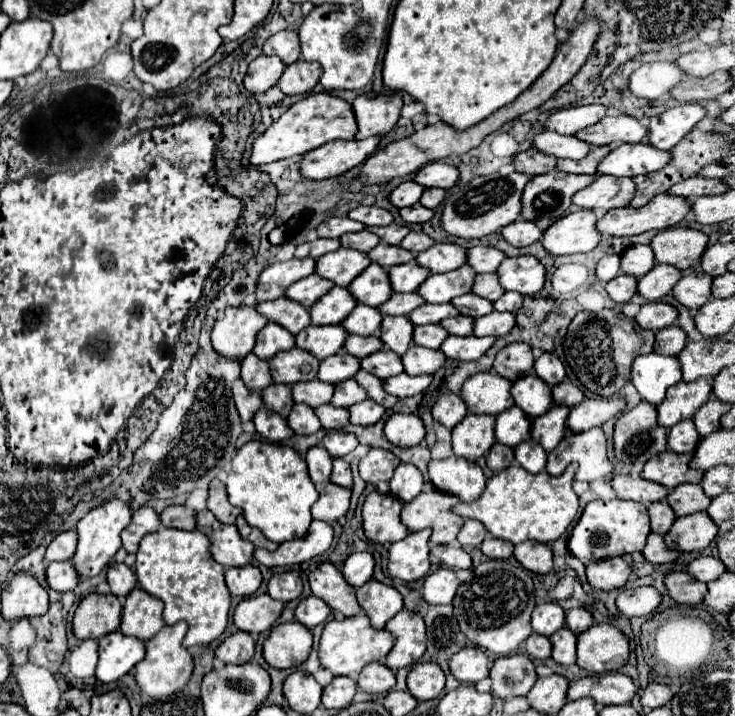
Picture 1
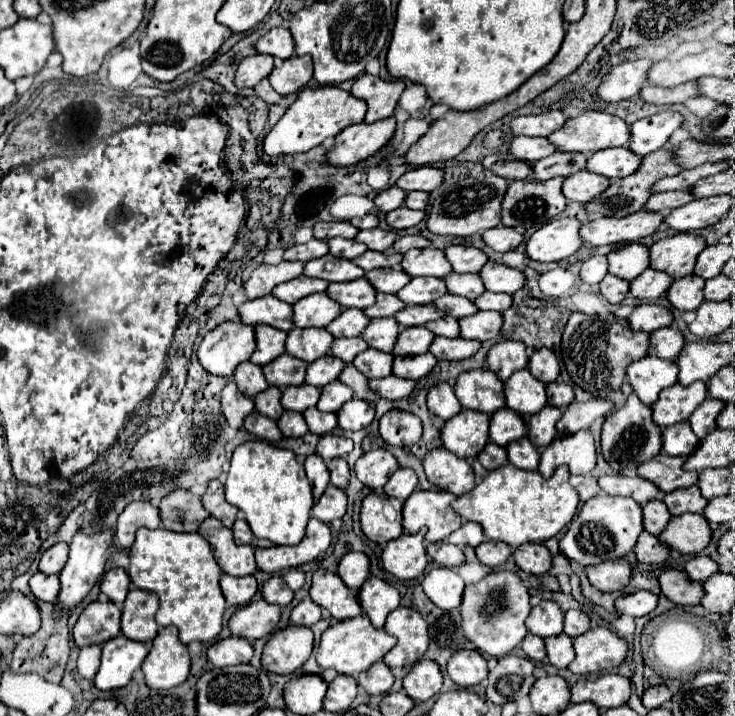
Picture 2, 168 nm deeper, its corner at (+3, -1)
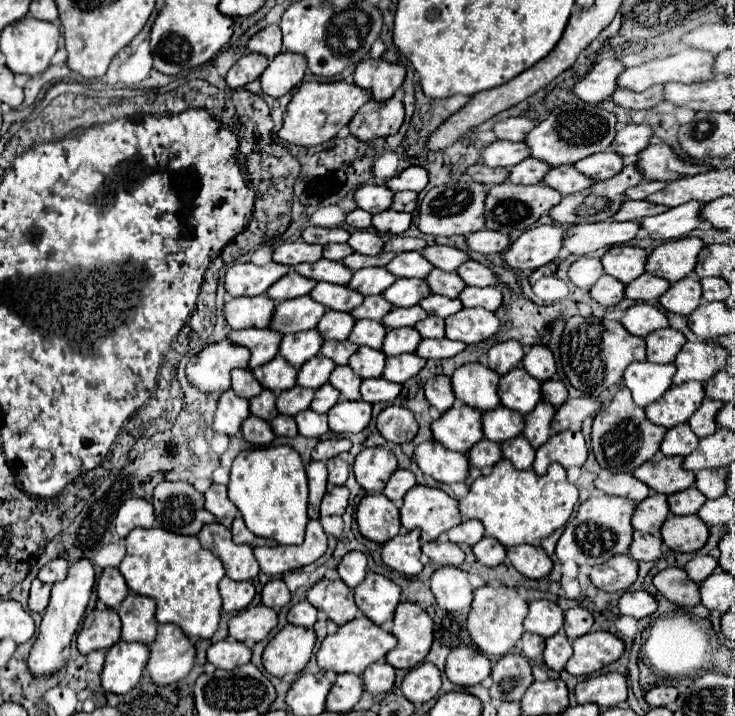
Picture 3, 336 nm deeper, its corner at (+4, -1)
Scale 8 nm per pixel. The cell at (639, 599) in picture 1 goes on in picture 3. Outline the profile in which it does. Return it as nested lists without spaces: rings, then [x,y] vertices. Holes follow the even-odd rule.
[[[644,590],[638,592],[624,592],[618,600],[620,614],[632,618],[646,618],[656,612],[656,598]]]

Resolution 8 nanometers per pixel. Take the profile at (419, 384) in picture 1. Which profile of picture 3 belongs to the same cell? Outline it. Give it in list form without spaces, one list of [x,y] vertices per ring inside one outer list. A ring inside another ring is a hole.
[[[370,378],[370,380],[362,380],[360,384],[360,394],[364,402],[392,402],[398,398],[402,386],[382,380],[382,378]]]

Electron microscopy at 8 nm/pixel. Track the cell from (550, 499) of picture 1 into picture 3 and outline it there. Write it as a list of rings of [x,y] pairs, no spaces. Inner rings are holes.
[[[502,458],[498,464],[494,464],[490,474],[480,476],[472,482],[468,496],[460,500],[460,512],[464,518],[480,520],[486,528],[486,536],[492,536],[500,540],[500,544],[510,548],[516,544],[540,544],[542,538],[550,536],[554,530],[562,528],[568,522],[576,502],[578,502],[578,488],[568,482],[566,470],[560,464],[550,464],[548,472],[544,476],[538,476],[534,470],[516,470],[510,464],[510,460]]]

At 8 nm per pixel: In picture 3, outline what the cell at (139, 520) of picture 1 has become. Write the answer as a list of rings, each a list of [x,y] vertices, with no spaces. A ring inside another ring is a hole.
[[[130,498],[116,516],[116,532],[120,538],[126,538],[134,528],[152,528],[154,524],[154,508],[148,500]]]

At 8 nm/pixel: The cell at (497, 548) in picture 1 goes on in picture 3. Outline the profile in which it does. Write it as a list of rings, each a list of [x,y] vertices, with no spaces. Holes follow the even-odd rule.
[[[484,536],[478,544],[474,544],[472,550],[474,550],[478,562],[482,562],[484,566],[498,566],[506,558],[506,548],[498,540],[488,538],[488,536]]]

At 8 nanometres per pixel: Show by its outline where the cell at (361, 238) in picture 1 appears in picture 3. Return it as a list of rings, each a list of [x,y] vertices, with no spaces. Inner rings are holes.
[[[326,244],[324,246],[324,258],[328,258],[328,260],[340,262],[348,254],[352,254],[352,248],[348,244]]]

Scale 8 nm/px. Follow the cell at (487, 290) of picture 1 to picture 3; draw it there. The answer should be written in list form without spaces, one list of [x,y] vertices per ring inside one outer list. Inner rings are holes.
[[[436,268],[430,272],[430,276],[426,276],[426,284],[430,286],[432,294],[442,294],[448,298],[458,298],[462,288],[466,286],[462,284],[462,280],[458,280],[456,272],[442,272]]]

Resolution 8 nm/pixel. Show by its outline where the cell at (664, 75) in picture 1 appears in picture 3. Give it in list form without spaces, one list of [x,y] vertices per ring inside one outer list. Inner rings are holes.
[[[616,58],[600,60],[584,78],[580,78],[572,92],[588,104],[598,104],[602,100],[610,100],[612,92],[618,88],[616,78],[624,68]]]

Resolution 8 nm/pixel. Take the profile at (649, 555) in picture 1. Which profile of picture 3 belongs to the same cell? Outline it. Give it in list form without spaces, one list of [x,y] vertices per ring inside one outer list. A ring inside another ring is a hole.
[[[634,532],[634,540],[630,544],[630,556],[634,560],[658,560],[662,556],[662,540],[652,534]]]

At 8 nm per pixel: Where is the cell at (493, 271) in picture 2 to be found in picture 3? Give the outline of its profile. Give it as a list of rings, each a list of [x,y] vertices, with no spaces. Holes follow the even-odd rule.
[[[468,260],[466,264],[462,264],[462,268],[458,268],[456,274],[464,280],[466,286],[496,286],[498,284],[492,270],[474,260]]]

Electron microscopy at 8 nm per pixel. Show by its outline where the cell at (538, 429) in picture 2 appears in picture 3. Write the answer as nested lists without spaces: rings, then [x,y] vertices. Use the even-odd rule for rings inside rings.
[[[540,400],[536,404],[536,408],[524,416],[524,436],[526,440],[532,444],[532,448],[540,448],[548,438],[550,438],[550,422],[554,418],[554,412],[556,408],[546,402],[546,400]]]

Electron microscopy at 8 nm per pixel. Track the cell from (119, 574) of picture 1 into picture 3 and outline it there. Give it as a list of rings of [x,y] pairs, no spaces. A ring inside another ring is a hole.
[[[104,568],[102,570],[102,574],[98,578],[98,584],[96,584],[98,600],[102,600],[108,608],[118,610],[120,602],[128,596],[128,592],[130,590],[126,586],[126,580],[118,572],[118,568]]]

